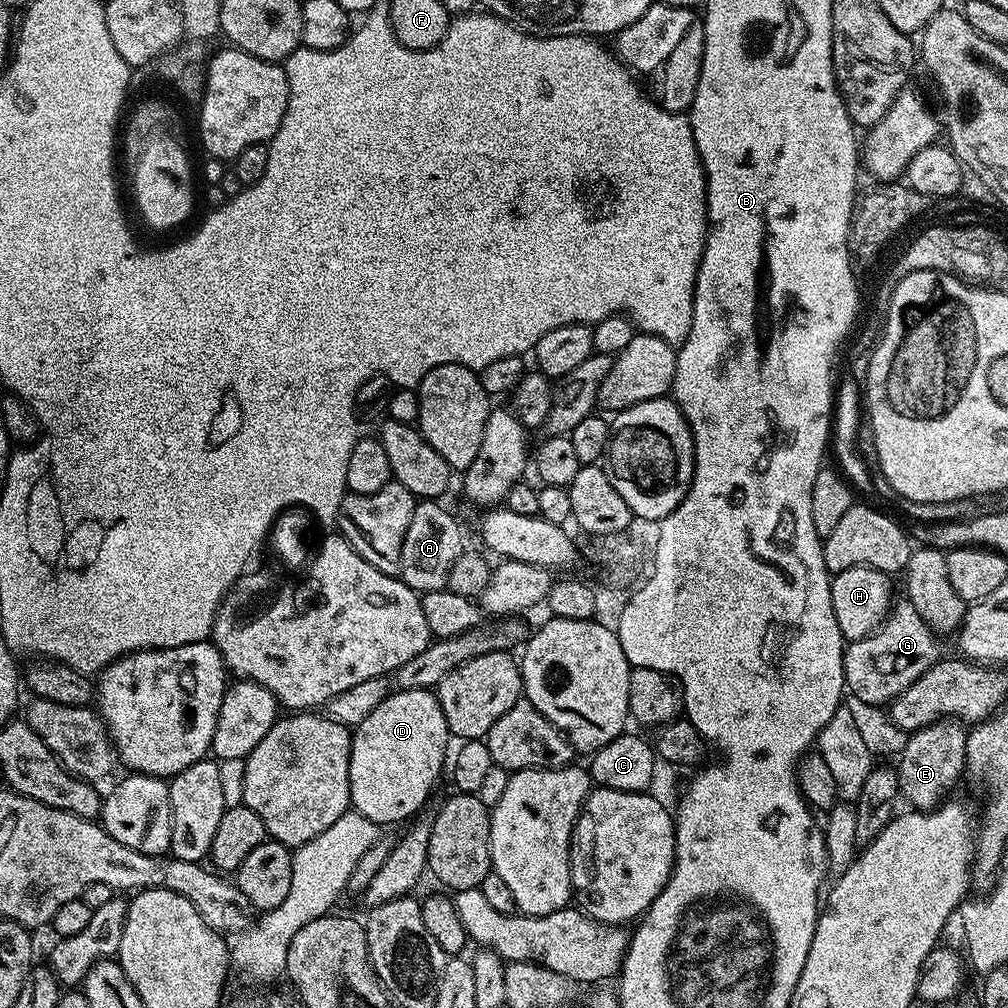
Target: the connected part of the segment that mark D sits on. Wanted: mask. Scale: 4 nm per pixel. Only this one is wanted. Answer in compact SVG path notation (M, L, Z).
M423 688L422 690L406 690L405 692L396 690L389 694L386 699L378 706L374 706L374 710L370 710L369 716L362 723L356 725L352 732L352 749L350 750L350 804L355 811L361 812L366 818L370 818L377 826L385 826L384 824L396 824L399 820L408 822L413 819L425 807L424 804L428 800L428 795L432 792L432 787L436 784L436 779L440 776L440 771L445 771L446 757L448 752L448 740L450 741L450 733L448 731L448 723L442 714L442 706L436 700L435 691Z

